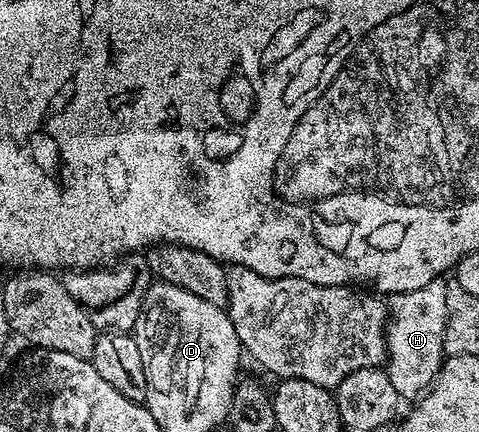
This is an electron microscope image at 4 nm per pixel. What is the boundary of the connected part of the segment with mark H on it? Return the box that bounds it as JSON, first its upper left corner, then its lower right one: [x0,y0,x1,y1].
[384,278,446,400]

